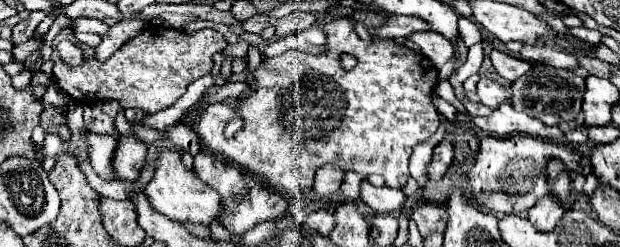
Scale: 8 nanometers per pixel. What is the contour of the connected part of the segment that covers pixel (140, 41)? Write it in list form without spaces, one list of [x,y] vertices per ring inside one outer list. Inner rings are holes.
[[[148,26],[138,36],[122,44],[106,62],[96,58],[92,46],[86,46],[76,40],[72,28],[62,28],[54,38],[54,48],[58,42],[70,40],[78,44],[86,56],[84,66],[70,68],[60,62],[56,50],[52,52],[54,62],[54,80],[56,84],[74,100],[88,100],[88,102],[104,102],[104,100],[118,100],[124,108],[140,108],[148,114],[164,110],[172,106],[188,88],[190,82],[198,80],[200,76],[210,74],[212,70],[212,56],[228,44],[224,34],[214,28],[204,28],[198,32],[182,32],[164,26]]]

